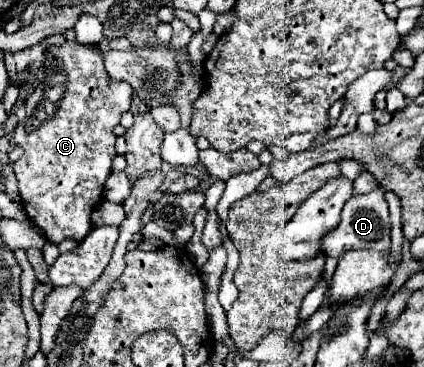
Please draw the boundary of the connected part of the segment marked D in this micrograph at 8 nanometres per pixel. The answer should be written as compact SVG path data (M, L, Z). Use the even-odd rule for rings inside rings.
M375 188L371 194L351 196L341 212L341 224L327 238L323 238L323 252L327 256L339 258L343 252L361 248L373 248L381 252L391 248L391 218L381 188Z

